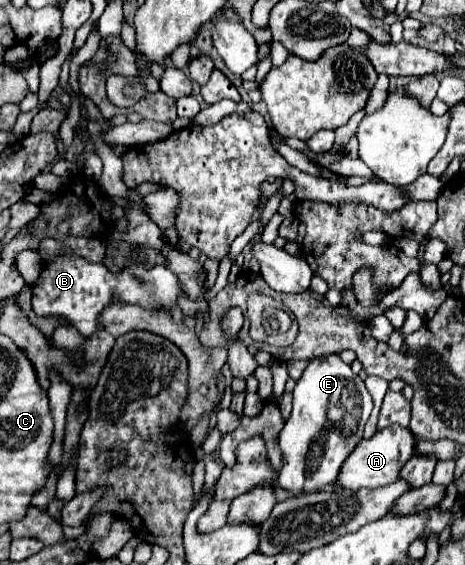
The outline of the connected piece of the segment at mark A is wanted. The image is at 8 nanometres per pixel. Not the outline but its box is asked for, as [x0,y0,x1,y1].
[337,423,415,491]

